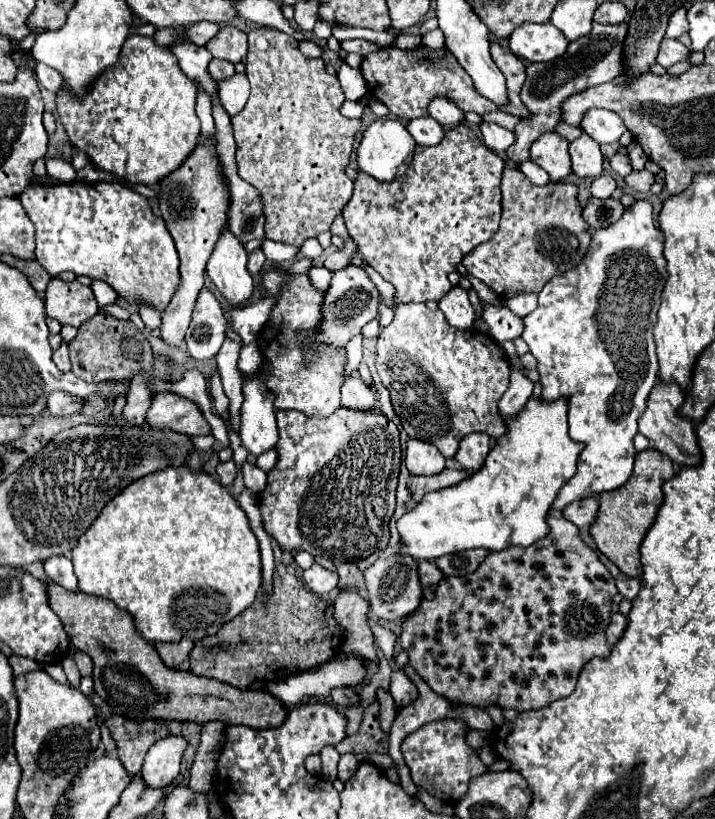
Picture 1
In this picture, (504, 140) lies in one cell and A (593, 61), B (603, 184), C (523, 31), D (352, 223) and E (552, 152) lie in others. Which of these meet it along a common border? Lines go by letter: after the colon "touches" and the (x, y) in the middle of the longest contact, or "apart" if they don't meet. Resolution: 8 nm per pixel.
A: touches (513, 142)
B: apart
C: apart
D: touches (488, 147)
E: apart

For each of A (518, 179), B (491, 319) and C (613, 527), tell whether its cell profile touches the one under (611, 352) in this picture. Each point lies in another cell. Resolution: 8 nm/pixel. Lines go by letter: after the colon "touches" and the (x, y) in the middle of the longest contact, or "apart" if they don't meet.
A: touches (571, 268)
B: touches (523, 327)
C: touches (625, 482)

